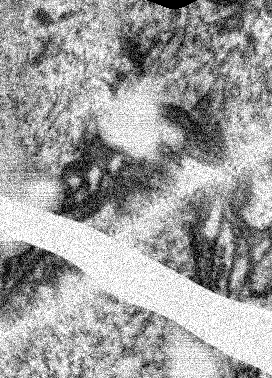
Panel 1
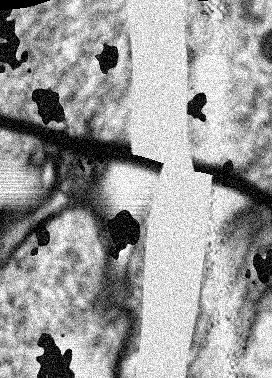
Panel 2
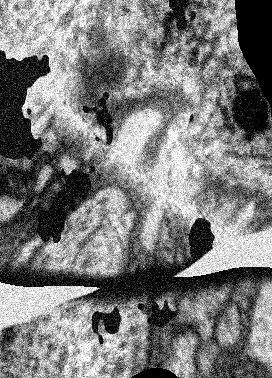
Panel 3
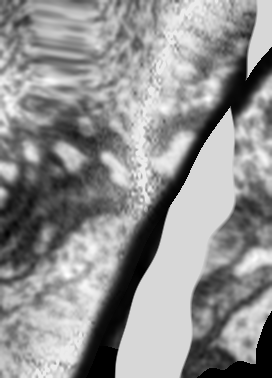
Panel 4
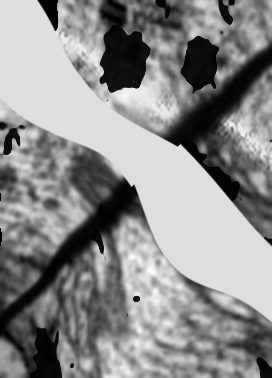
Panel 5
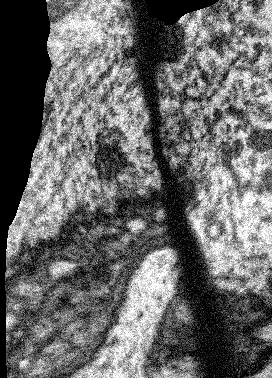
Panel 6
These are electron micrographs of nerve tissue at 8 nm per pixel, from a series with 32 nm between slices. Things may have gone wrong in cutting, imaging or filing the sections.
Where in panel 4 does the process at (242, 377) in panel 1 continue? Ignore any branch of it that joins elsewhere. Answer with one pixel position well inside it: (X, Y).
(202, 322)

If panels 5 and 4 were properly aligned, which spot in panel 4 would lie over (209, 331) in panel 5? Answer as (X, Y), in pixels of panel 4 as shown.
(18, 301)

